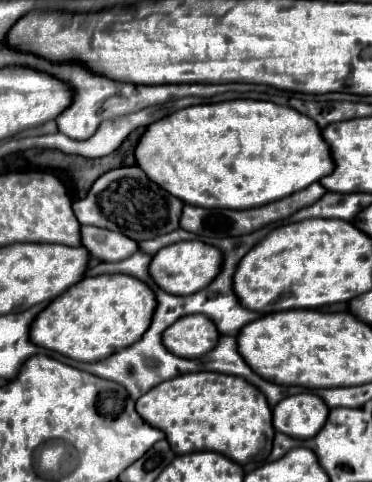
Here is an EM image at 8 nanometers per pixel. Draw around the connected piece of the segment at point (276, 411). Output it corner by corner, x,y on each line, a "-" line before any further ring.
314,393
290,395
272,409
274,429
302,441
314,437
324,427
326,417
328,407

